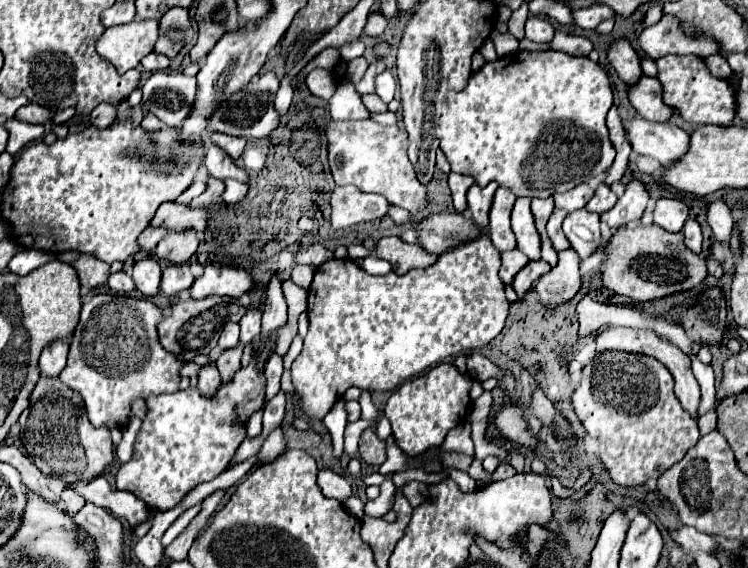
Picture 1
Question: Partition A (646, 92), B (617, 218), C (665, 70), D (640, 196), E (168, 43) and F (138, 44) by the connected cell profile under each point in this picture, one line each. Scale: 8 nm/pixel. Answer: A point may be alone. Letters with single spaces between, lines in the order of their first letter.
A
B D
C
E
F

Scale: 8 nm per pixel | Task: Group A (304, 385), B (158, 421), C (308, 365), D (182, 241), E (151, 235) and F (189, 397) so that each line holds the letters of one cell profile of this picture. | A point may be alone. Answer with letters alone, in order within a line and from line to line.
A C
B F
D
E

